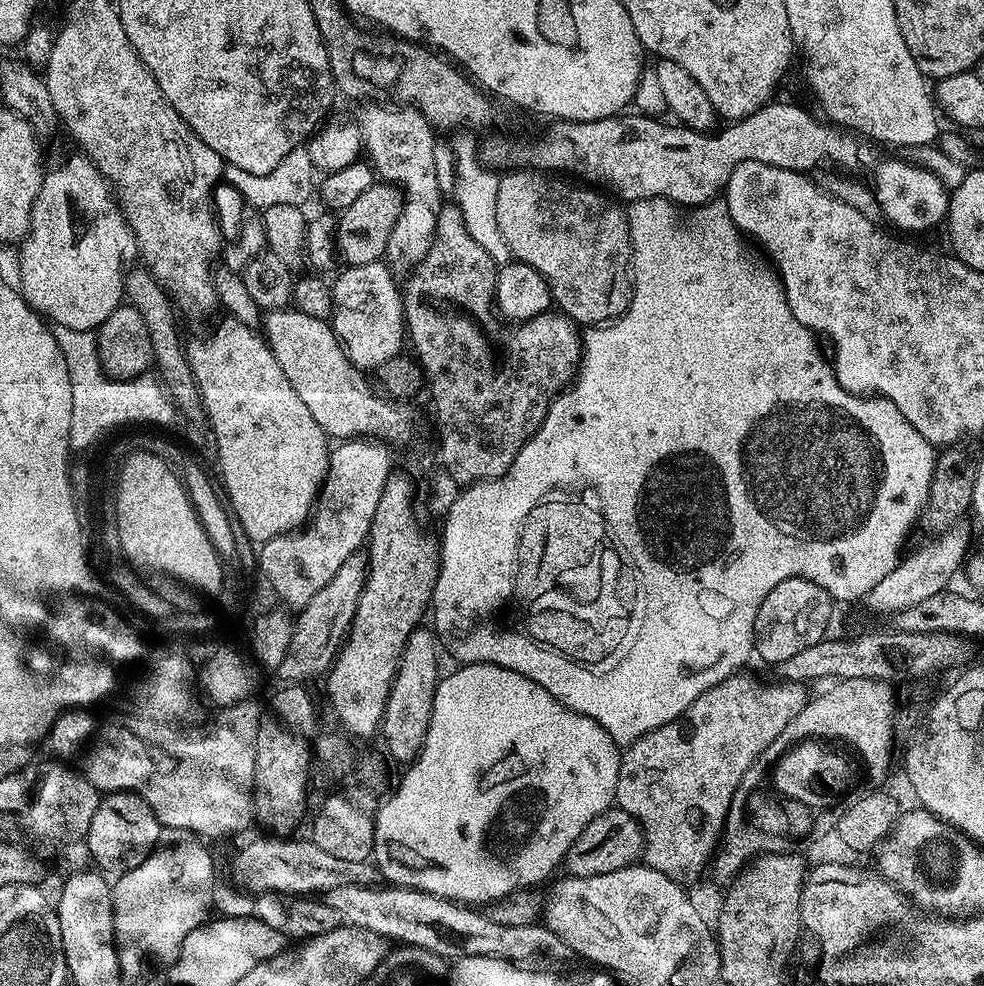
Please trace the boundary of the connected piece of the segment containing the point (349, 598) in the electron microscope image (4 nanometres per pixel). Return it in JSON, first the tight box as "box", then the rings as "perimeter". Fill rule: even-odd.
{"box":[278,551,367,682],"perimeter":[[[363,551],[355,552],[350,558],[346,558],[346,562],[342,562],[342,566],[338,566],[338,574],[334,574],[334,578],[330,578],[330,582],[322,586],[322,590],[318,590],[314,598],[310,598],[308,605],[299,609],[292,625],[286,658],[282,658],[278,669],[278,675],[284,682],[308,682],[304,680],[310,680],[314,676],[323,677],[332,667],[332,661],[336,659],[352,624],[367,575],[367,555]]]}

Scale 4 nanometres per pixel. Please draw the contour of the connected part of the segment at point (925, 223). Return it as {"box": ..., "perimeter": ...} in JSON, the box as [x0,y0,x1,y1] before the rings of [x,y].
{"box":[870,159,949,232],"perimeter":[[[911,159],[884,160],[876,168],[876,177],[870,180],[874,200],[884,216],[904,232],[928,232],[945,223],[948,215],[949,189],[930,170],[921,168]]]}

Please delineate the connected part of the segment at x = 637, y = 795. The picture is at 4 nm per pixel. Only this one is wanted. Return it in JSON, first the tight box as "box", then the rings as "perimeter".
{"box":[615,675,810,882],"perimeter":[[[730,675],[718,686],[706,690],[682,715],[675,716],[670,722],[650,730],[642,738],[638,738],[634,743],[627,745],[620,757],[620,773],[618,774],[615,803],[619,807],[625,808],[640,823],[640,829],[644,832],[643,863],[647,864],[649,868],[666,874],[672,880],[689,882],[688,880],[694,879],[703,868],[705,871],[709,867],[710,861],[721,843],[724,823],[730,810],[730,802],[742,782],[742,774],[746,774],[746,770],[750,770],[750,766],[758,758],[758,754],[762,754],[762,750],[766,750],[766,746],[770,746],[770,742],[774,742],[774,738],[778,738],[778,734],[782,734],[782,730],[786,730],[786,726],[790,726],[790,722],[794,722],[796,715],[806,707],[810,699],[810,692],[807,692],[805,689],[807,687],[803,683],[794,684],[790,680],[780,680],[775,682],[776,684],[763,684],[762,681],[755,680],[752,676],[740,675]]]}

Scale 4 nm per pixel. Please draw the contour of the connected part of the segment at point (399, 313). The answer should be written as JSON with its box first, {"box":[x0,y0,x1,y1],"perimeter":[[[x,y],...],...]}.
{"box":[330,260,406,370],"perimeter":[[[375,260],[366,266],[348,266],[343,269],[345,272],[337,278],[333,284],[330,284],[330,291],[332,294],[332,315],[330,317],[330,325],[336,331],[336,336],[340,339],[340,345],[344,347],[344,353],[348,355],[348,360],[356,368],[361,370],[369,370],[368,368],[376,368],[376,370],[383,369],[384,363],[388,360],[393,360],[394,357],[401,355],[403,344],[406,344],[406,321],[404,319],[404,302],[402,299],[402,292],[396,289],[396,282],[392,270],[387,263]]]}

